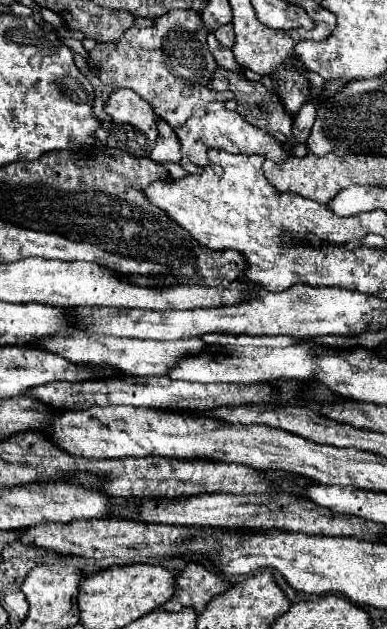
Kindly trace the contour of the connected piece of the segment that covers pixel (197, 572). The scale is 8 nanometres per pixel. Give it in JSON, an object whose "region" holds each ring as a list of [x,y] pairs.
{"region":[[[188,563],[176,577],[174,597],[166,601],[162,609],[180,611],[184,607],[194,607],[196,613],[202,613],[210,599],[220,593],[226,593],[226,589],[230,589],[230,583],[220,579],[202,563]]]}

